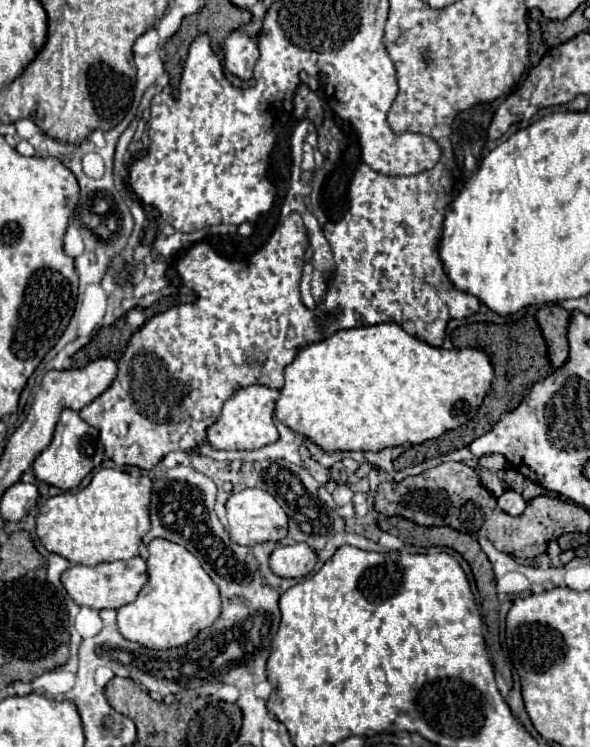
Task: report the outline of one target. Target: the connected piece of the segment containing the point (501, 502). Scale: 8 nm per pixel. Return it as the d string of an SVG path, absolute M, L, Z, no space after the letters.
M506 489L500 497L498 497L498 507L510 515L520 515L526 507L526 501L520 493L512 491L512 489Z

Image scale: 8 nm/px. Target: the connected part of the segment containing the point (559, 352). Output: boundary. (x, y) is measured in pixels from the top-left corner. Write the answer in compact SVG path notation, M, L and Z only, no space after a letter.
M544 305L536 313L538 325L548 345L548 359L554 371L560 369L568 357L568 339L566 339L568 317L570 311L562 309L560 305Z

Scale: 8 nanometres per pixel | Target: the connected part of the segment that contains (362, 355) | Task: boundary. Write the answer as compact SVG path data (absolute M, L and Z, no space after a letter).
M380 323L380 325L370 325L370 327L354 327L346 331L338 331L332 337L310 343L298 351L294 361L284 369L284 387L280 389L280 397L276 401L276 417L280 423L290 427L292 431L304 435L312 443L316 443L322 451L326 453L338 453L338 451L382 451L386 447L402 447L402 445L420 445L428 439L436 439L442 433L456 429L464 425L468 419L472 419L484 401L490 383L494 379L494 369L488 361L488 357L478 351L478 349L462 349L462 351L446 351L446 349L436 349L430 347L428 343L418 341L416 337L408 335L400 325L396 323Z

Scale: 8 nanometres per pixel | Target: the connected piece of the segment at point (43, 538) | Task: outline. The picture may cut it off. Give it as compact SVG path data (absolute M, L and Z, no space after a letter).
M100 469L88 487L50 497L38 511L36 535L48 553L66 557L72 565L100 565L138 555L142 537L150 529L148 505L152 481L148 477L130 477L124 471Z

